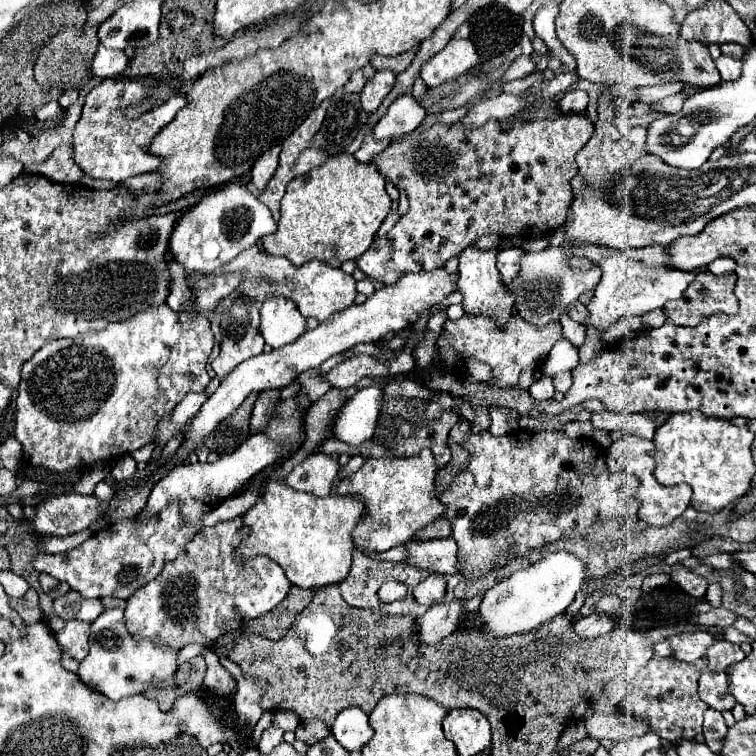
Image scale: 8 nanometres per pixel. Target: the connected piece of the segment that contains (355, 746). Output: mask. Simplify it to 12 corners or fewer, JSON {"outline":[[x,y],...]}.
{"outline":[[358,706],[344,708],[334,738],[348,750],[362,750],[374,730]]}

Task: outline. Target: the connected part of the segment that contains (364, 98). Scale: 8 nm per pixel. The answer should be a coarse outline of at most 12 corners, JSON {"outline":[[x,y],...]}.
{"outline":[[376,72],[360,92],[366,112],[378,110],[384,96],[392,90],[396,74]]}

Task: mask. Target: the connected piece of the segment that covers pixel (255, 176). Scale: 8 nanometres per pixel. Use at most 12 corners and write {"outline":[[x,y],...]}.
{"outline":[[280,146],[266,150],[252,166],[252,184],[266,190],[278,168]]}

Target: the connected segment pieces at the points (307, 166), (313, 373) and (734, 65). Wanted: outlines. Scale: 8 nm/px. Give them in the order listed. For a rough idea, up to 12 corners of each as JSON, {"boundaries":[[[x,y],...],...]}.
{"boundaries":[[[308,148],[294,164],[296,174],[320,166],[328,158],[322,150]],[[306,370],[296,382],[310,402],[320,400],[332,386],[324,374]],[[720,56],[716,64],[722,80],[736,80],[740,60]]]}

